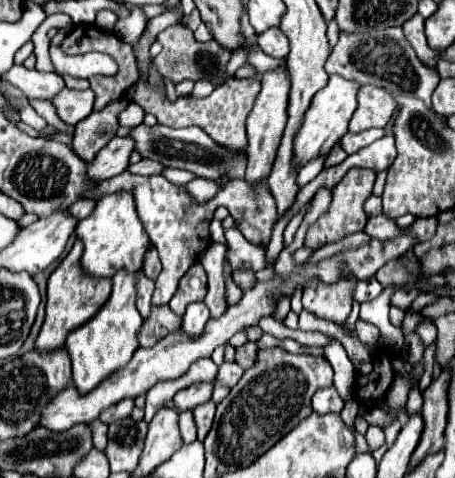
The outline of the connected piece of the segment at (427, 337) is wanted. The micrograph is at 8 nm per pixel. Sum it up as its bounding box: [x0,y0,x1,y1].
[415,318,437,345]

